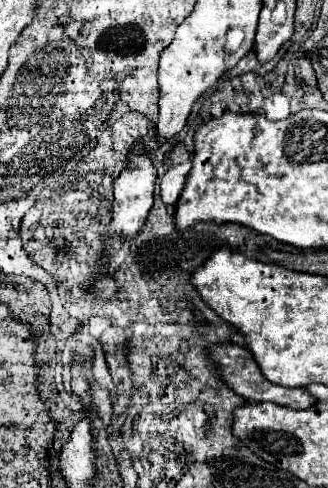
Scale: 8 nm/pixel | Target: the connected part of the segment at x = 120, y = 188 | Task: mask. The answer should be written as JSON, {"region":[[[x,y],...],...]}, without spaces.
{"region":[[[136,146],[128,158],[128,170],[124,170],[114,180],[112,222],[108,226],[108,232],[134,236],[144,228],[144,220],[146,220],[146,216],[152,208],[152,202],[154,202],[154,180],[156,180],[156,170],[152,166],[152,160],[146,156],[146,150],[142,146]]]}

